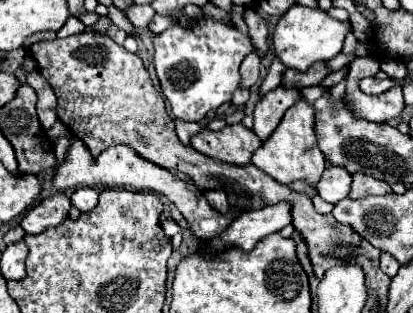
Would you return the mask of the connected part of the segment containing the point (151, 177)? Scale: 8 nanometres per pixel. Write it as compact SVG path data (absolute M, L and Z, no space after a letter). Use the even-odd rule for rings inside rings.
M72 138L70 148L66 152L66 158L62 162L56 164L54 168L54 178L52 178L52 186L58 192L66 192L66 190L76 190L82 186L88 188L96 188L96 190L104 190L108 188L128 188L128 190L148 190L148 192L158 192L162 196L166 196L186 218L190 232L198 238L198 240L210 240L214 236L218 236L232 220L234 220L234 208L230 214L218 214L212 206L208 206L204 194L192 184L192 182L182 182L180 178L176 178L170 170L164 170L162 166L156 166L154 162L148 162L146 158L140 158L140 154L136 154L136 150L132 150L130 146L112 146L108 150L104 150L99 156L92 156L90 150L82 144L78 138ZM214 218L216 220L216 228L208 230L204 228L204 220Z

